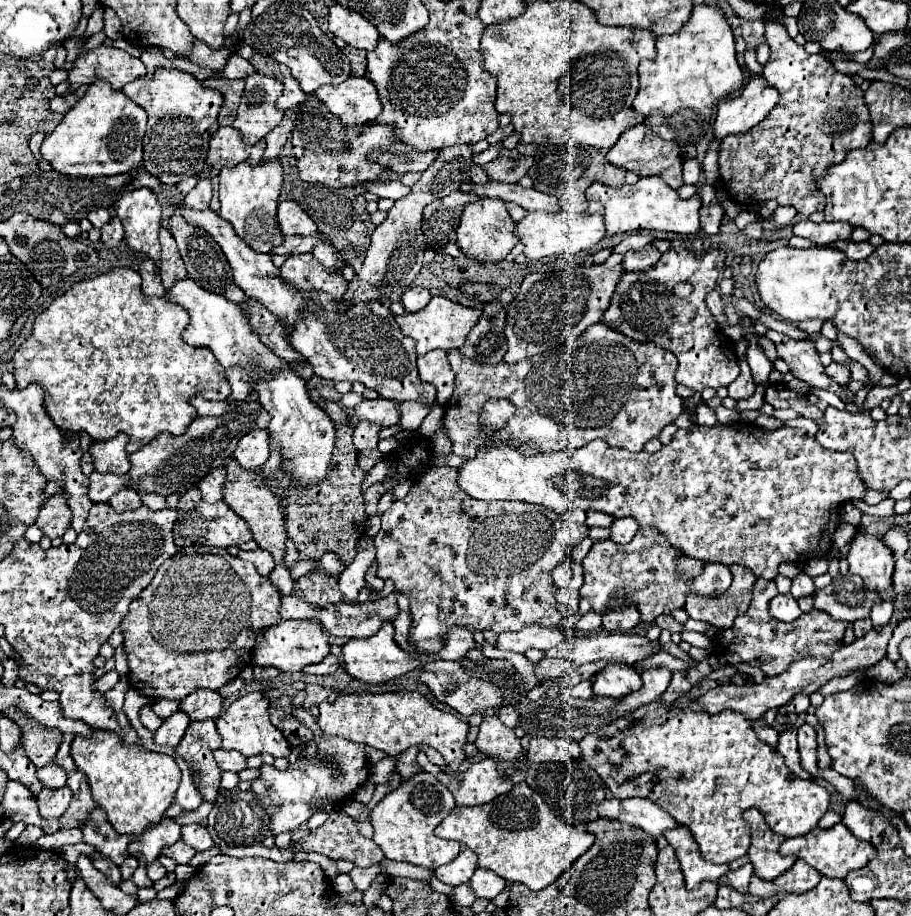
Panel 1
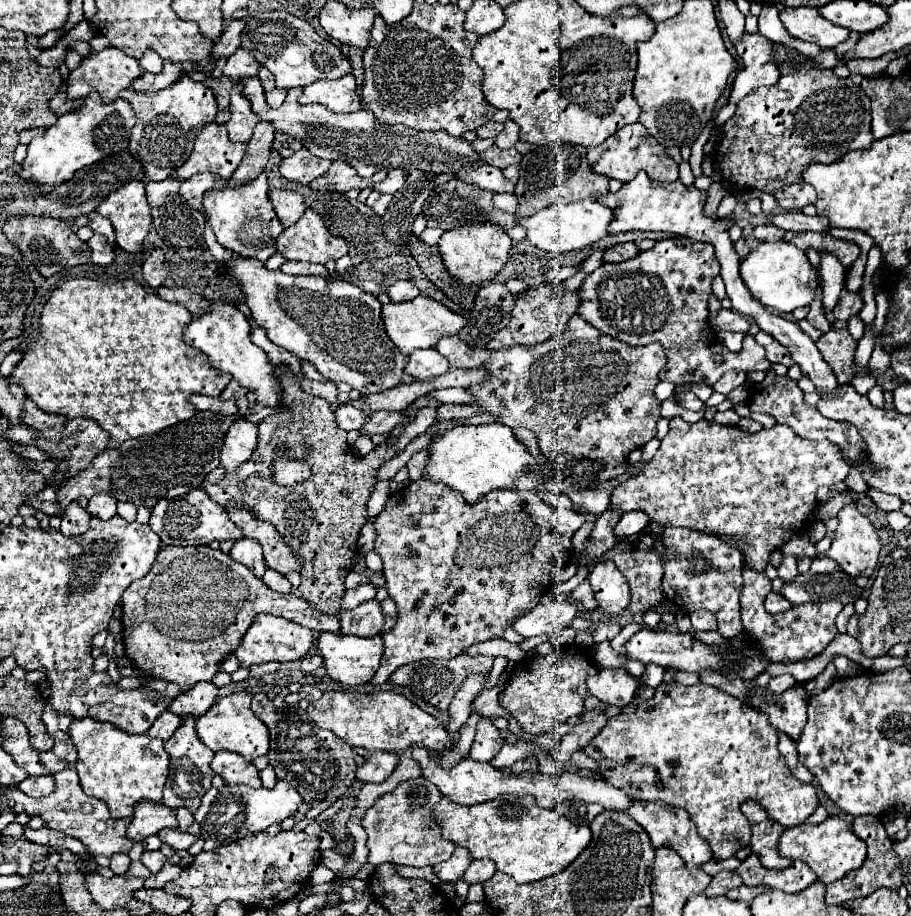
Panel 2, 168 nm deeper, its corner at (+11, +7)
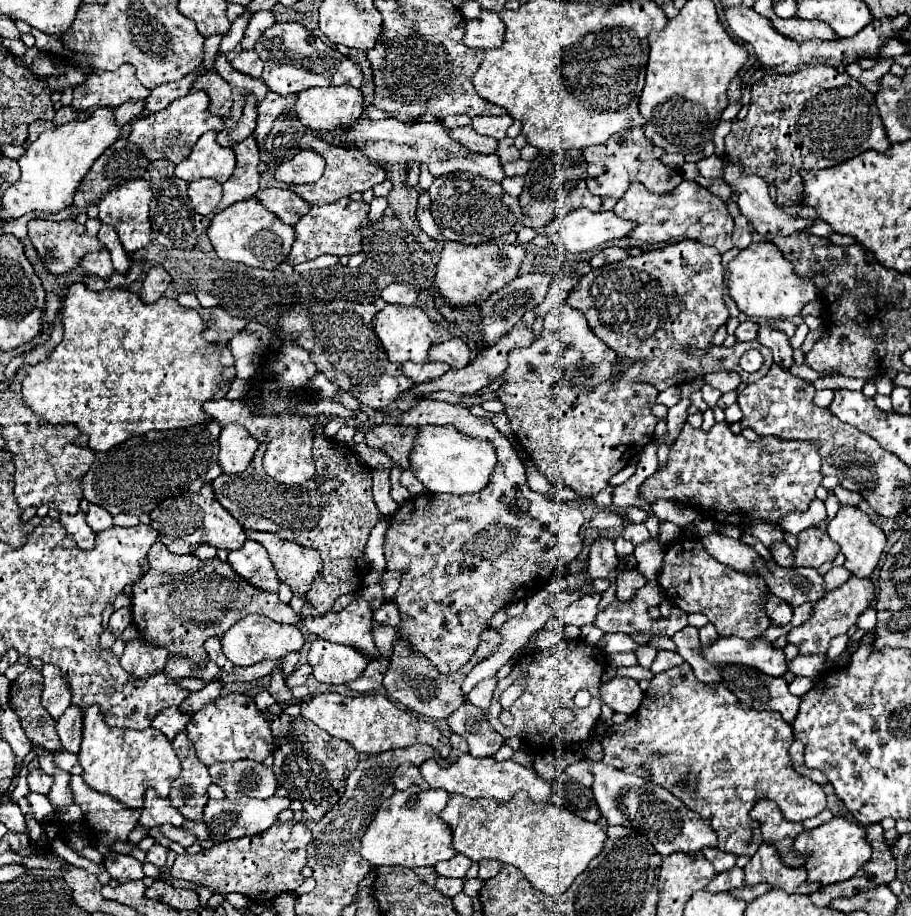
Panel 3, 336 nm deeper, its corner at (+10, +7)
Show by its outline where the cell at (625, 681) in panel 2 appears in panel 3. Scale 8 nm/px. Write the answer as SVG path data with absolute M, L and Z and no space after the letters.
M618 676L618 678L600 686L600 696L614 712L634 714L640 708L644 692L640 690L636 680Z

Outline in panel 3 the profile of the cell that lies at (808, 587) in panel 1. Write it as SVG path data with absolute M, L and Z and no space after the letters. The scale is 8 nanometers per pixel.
M774 542L768 550L770 550L772 558L774 558L780 566L792 568L792 564L794 564L794 554L792 554L792 548L790 548L786 542Z

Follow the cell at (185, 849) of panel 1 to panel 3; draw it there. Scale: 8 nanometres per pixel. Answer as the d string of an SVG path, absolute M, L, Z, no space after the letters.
M164 824L164 826L160 826L160 832L168 838L168 840L172 840L172 842L178 842L180 846L192 846L194 842L196 842L196 836L192 834L192 832L188 832L186 828L176 828L176 826L170 826L170 824Z

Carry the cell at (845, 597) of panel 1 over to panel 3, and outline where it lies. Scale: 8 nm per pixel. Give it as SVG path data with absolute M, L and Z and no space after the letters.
M766 560L762 578L768 580L772 594L792 608L824 596L824 578L812 568L780 568L774 560Z

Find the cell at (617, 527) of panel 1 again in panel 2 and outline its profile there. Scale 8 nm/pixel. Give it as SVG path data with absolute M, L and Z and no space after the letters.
M623 512L621 514L621 520L617 522L615 526L615 536L631 536L631 534L637 534L641 530L645 530L649 524L649 518L645 512Z

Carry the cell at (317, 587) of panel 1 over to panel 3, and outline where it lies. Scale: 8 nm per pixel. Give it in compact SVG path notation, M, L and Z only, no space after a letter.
M316 434L312 447L316 462L314 478L300 486L288 486L268 478L262 468L264 452L266 444L260 444L252 464L244 472L236 476L220 474L212 482L214 494L244 530L272 532L282 540L290 540L320 552L324 568L308 592L308 602L316 614L330 612L338 596L360 592L364 576L370 572L364 546L370 530L380 520L380 512L372 498L370 470L358 462L348 446Z

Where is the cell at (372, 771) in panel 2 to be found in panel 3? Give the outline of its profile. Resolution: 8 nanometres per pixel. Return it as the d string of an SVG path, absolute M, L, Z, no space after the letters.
M402 764L400 768L396 768L396 774L394 774L394 786L396 790L406 790L408 786L420 786L422 790L428 790L430 786L426 784L426 780L420 776L420 770L412 764Z

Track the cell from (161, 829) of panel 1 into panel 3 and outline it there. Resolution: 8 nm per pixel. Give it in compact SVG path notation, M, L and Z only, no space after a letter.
M154 788L146 790L144 808L142 808L142 816L140 816L138 824L152 828L152 826L162 826L162 824L184 826L184 822L186 822L186 818L170 804L168 798L160 798Z

